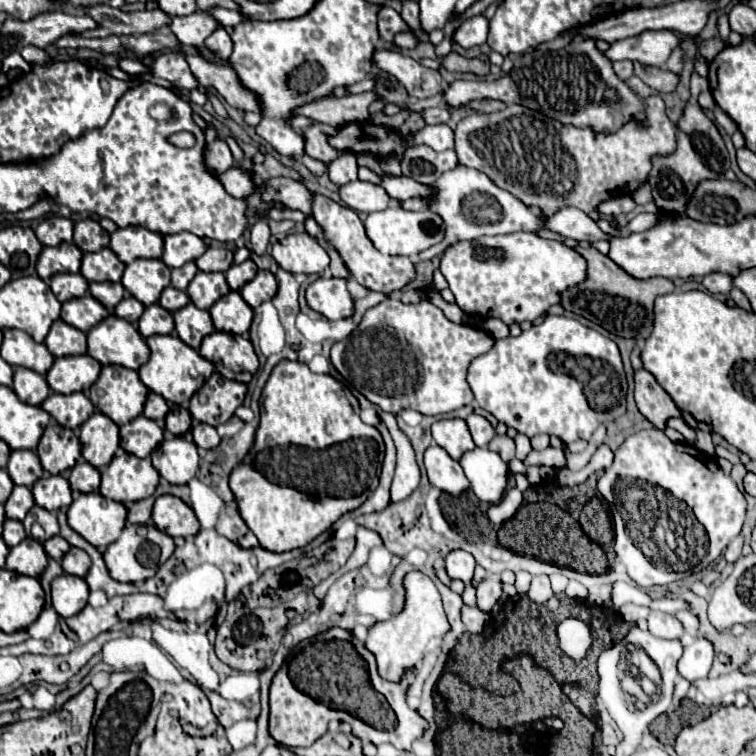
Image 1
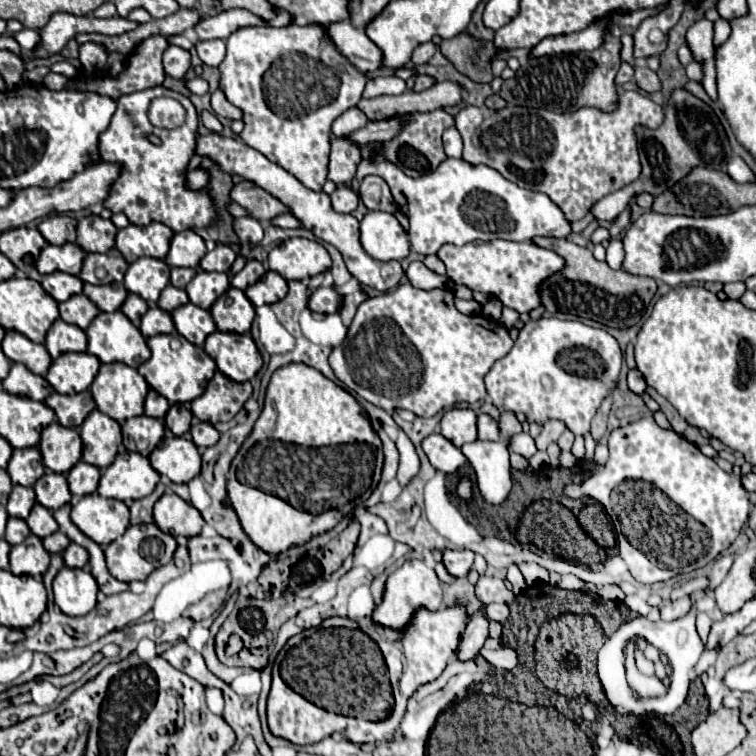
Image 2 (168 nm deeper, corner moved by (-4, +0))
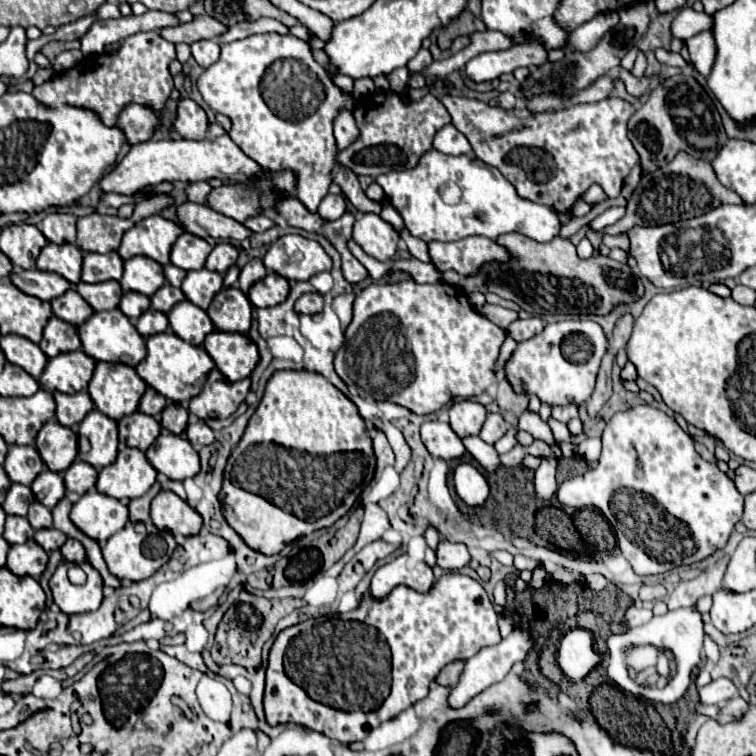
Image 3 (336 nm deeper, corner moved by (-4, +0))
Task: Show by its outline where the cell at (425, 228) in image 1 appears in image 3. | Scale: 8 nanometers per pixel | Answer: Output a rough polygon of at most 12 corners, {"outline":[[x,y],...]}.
{"outline":[[363,213],[353,241],[367,255],[389,261],[399,235],[379,215]]}

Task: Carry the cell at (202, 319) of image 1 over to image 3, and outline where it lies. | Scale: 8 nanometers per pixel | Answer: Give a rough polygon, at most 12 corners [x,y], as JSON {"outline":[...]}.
{"outline":[[191,301],[167,313],[171,331],[201,345],[213,331],[209,315]]}

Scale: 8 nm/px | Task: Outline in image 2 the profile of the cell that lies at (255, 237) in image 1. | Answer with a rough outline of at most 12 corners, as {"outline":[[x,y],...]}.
{"outline":[[253,217],[235,219],[235,233],[251,247],[261,243],[263,227]]}

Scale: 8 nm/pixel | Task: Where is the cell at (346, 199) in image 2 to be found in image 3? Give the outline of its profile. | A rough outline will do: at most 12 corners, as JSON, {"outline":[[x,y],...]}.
{"outline":[[325,195],[319,215],[335,221],[345,213],[341,195]]}

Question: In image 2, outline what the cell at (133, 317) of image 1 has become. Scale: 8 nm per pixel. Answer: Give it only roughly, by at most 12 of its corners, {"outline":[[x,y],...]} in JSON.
{"outline":[[129,295],[121,311],[139,325],[149,305],[139,295]]}

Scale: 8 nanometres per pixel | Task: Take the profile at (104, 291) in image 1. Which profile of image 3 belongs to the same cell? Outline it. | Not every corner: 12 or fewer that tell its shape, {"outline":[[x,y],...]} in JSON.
{"outline":[[119,281],[77,283],[93,311],[115,309],[123,295]]}

